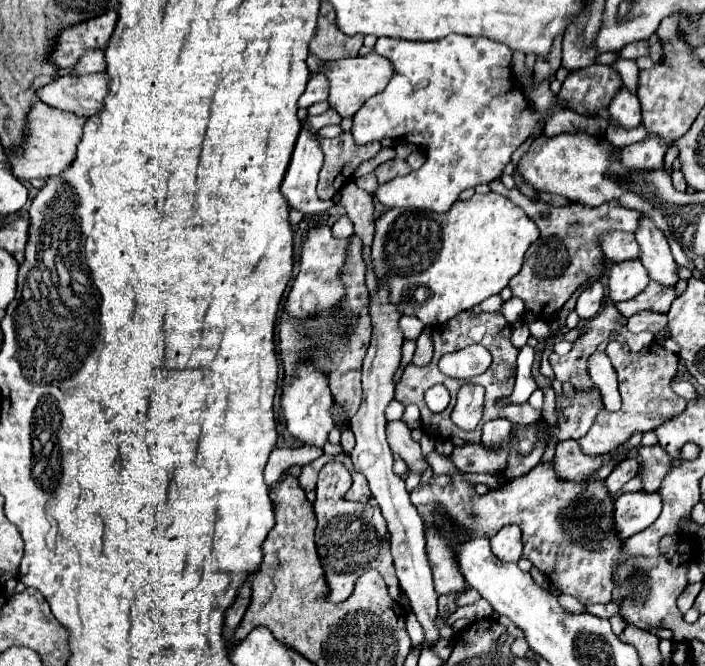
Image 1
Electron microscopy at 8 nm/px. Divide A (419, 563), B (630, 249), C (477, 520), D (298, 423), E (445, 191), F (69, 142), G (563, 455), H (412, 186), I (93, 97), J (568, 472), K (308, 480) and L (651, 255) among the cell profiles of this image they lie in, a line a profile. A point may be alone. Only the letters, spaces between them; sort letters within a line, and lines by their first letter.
A
B
C
D
E H
F
G J
I
K
L

